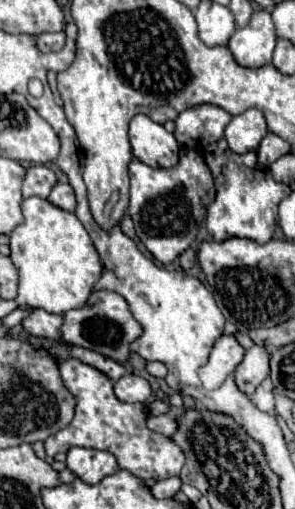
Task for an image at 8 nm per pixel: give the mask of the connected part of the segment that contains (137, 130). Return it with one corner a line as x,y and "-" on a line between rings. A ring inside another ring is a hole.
135,115
129,129
133,155
155,169
175,167
179,161
179,143
163,125
151,121
147,115

